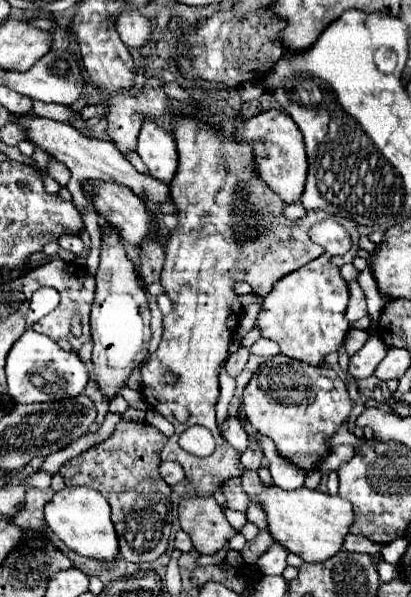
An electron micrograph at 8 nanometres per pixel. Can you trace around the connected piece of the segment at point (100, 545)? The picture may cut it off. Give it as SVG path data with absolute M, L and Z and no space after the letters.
M87 486L65 488L55 494L55 498L45 506L45 520L51 532L67 544L79 556L113 562L119 558L119 538L115 532L115 524L111 520L111 508L103 494L91 490Z

